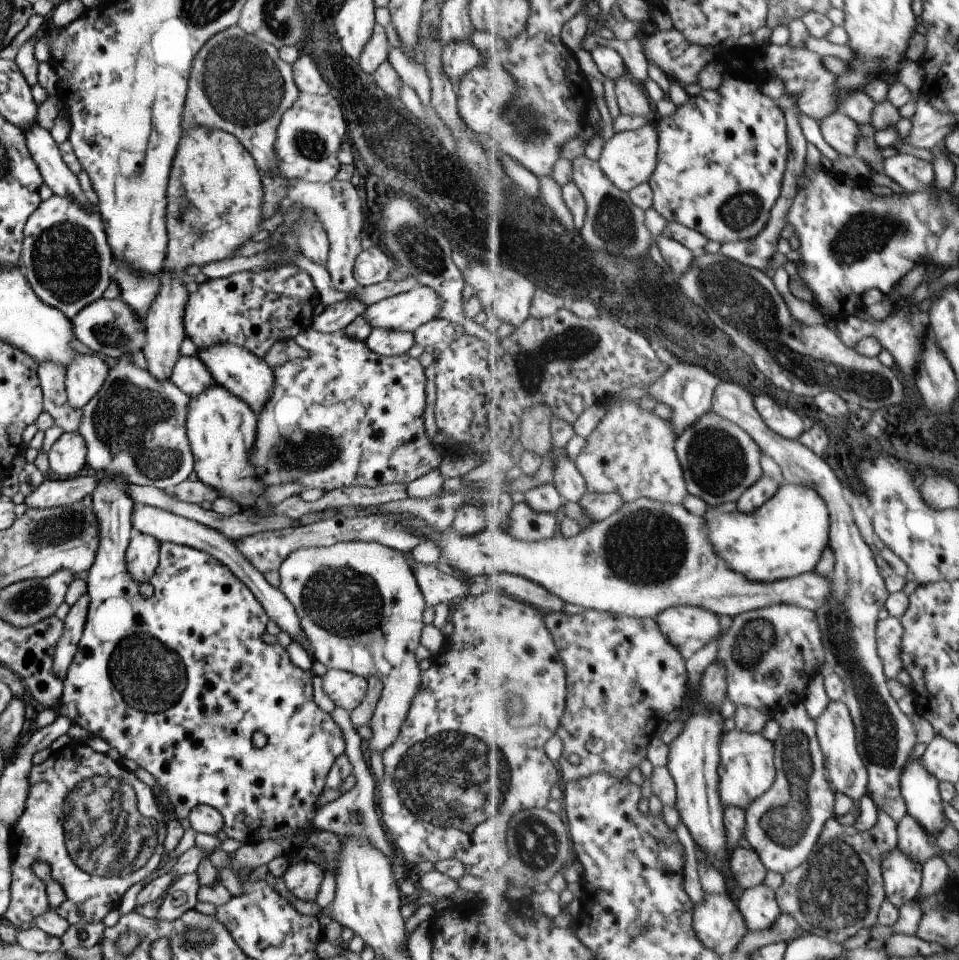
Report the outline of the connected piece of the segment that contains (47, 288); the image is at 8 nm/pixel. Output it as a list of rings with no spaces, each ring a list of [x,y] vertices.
[[[52,194],[46,200],[40,201],[37,208],[29,214],[22,233],[22,249],[17,267],[43,304],[72,319],[84,306],[101,298],[111,277],[111,254],[97,209],[88,211],[69,197]]]

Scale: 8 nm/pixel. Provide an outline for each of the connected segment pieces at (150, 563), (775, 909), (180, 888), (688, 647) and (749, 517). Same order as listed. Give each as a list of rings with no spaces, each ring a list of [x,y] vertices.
[[[132,533],[124,550],[124,564],[132,579],[139,585],[146,582],[158,565],[160,543],[152,536]]]
[[[764,883],[744,889],[737,904],[748,924],[748,930],[753,932],[771,928],[783,912],[776,891],[771,890]]]
[[[187,873],[176,877],[166,888],[165,896],[158,906],[153,919],[156,921],[174,921],[195,906],[198,889],[197,873]]]
[[[691,605],[668,608],[655,619],[685,658],[697,654],[721,632],[721,620],[717,613]]]
[[[782,482],[780,491],[759,511],[747,514],[739,510],[731,513],[714,513],[712,520],[707,521],[706,533],[715,545],[719,556],[722,556],[729,566],[749,580],[772,583],[791,577],[798,577],[807,572],[815,572],[826,548],[830,546],[832,532],[832,517],[829,505],[824,497],[814,488],[807,485]]]

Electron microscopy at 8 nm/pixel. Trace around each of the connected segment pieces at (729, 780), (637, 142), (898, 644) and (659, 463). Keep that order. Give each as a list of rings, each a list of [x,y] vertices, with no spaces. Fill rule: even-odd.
[[[735,728],[724,734],[720,744],[720,795],[725,808],[733,806],[747,810],[753,802],[771,790],[778,775],[775,751],[776,744],[762,733],[750,733]]]
[[[648,123],[637,130],[615,132],[603,146],[599,164],[605,174],[625,192],[631,192],[640,184],[649,183],[655,174],[660,151],[660,136],[658,128]]]
[[[893,615],[880,620],[877,629],[878,651],[884,662],[884,671],[889,680],[897,679],[903,666],[902,640],[905,627],[900,618]]]
[[[611,397],[606,402],[606,414],[600,420],[591,434],[585,438],[586,445],[575,460],[581,474],[592,493],[617,493],[624,498],[625,503],[639,499],[653,499],[662,503],[682,505],[689,496],[688,484],[676,451],[676,430],[668,419],[657,416],[653,410],[645,410],[631,400]]]

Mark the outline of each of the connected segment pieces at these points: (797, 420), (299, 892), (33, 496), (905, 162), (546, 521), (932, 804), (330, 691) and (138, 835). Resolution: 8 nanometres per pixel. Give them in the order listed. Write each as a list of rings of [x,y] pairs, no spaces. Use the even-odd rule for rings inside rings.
[[[757,396],[756,407],[771,430],[788,439],[799,439],[805,432],[803,420],[797,412],[780,406],[771,396]]]
[[[308,860],[289,864],[282,874],[285,888],[299,900],[315,900],[323,880],[323,871],[319,865]]]
[[[93,475],[77,476],[66,480],[42,480],[39,486],[24,496],[22,503],[32,509],[72,505],[79,503],[83,496],[91,494],[95,483]]]
[[[896,154],[886,158],[882,170],[907,193],[924,189],[936,180],[933,162],[910,154]]]
[[[526,501],[515,504],[508,518],[505,530],[520,541],[534,543],[552,539],[557,532],[555,515],[537,512]]]
[[[921,758],[906,765],[902,774],[902,793],[908,813],[932,834],[943,830],[943,802],[939,781],[922,765]]]
[[[327,669],[320,676],[323,692],[335,707],[351,712],[367,692],[366,680],[359,675],[341,670]]]
[[[79,740],[70,742],[57,751],[50,751],[50,755],[41,764],[32,764],[27,778],[28,791],[24,802],[24,811],[9,831],[8,845],[11,854],[10,899],[5,912],[2,914],[2,919],[7,920],[16,929],[19,929],[21,924],[30,924],[37,915],[51,909],[47,903],[47,896],[45,895],[45,883],[30,871],[31,862],[42,860],[49,865],[51,880],[57,882],[64,892],[64,900],[54,908],[54,911],[69,924],[101,922],[102,918],[111,908],[117,908],[121,896],[123,896],[123,893],[129,886],[133,886],[135,882],[139,882],[139,880],[142,880],[162,865],[165,856],[165,852],[162,849],[162,842],[166,833],[167,818],[161,806],[159,806],[159,802],[156,800],[157,793],[139,781],[133,774],[133,771],[127,770],[119,762],[110,759],[105,753],[92,751],[86,743],[79,742]]]

